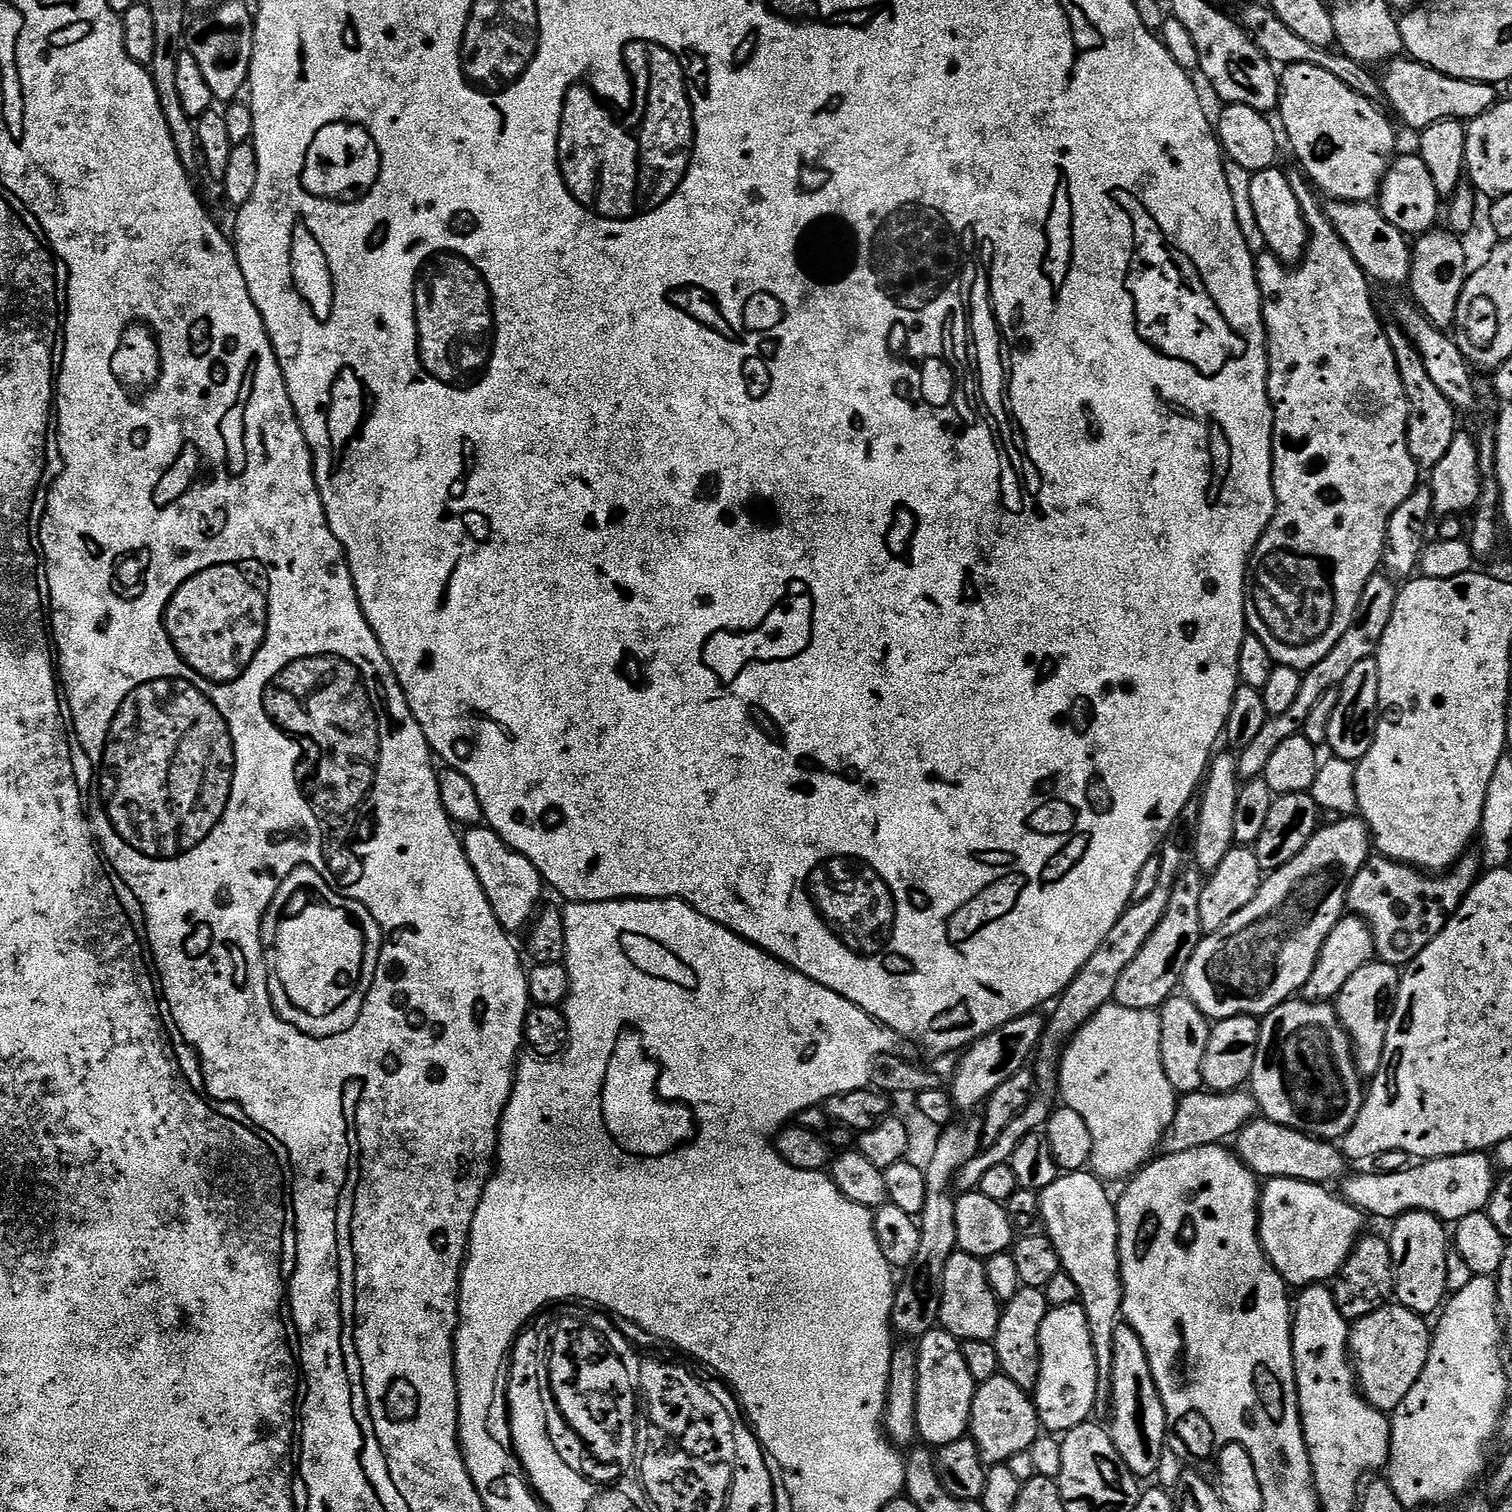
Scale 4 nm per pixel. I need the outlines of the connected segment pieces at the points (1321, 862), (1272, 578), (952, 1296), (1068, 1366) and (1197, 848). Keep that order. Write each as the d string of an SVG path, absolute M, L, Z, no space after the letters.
M1333 820L1333 824L1317 828L1286 866L1267 873L1254 899L1222 930L1207 933L1194 950L1184 971L1182 992L1209 1021L1235 1016L1263 1018L1306 986L1330 930L1345 915L1350 882L1373 847L1363 820Z
M1295 171L1288 172L1288 181L1298 198L1298 202L1302 206L1302 214L1304 215L1304 220L1308 223L1310 233L1308 248L1304 251L1304 258L1299 264L1289 266L1282 263L1277 256L1271 254L1260 254L1255 257L1256 281L1260 287L1260 298L1264 306L1264 329L1268 335L1268 397L1272 403L1272 417L1274 418L1274 430L1272 431L1272 481L1274 482L1274 494L1276 495L1276 509L1274 510L1274 518L1270 522L1270 526L1262 534L1258 546L1252 551L1251 560L1248 561L1248 578L1244 582L1244 619L1247 631L1253 636L1262 638L1262 643L1266 646L1266 650L1270 650L1270 654L1277 664L1285 664L1291 668L1307 670L1318 662L1322 662L1322 658L1326 658L1326 654L1330 654L1330 650L1334 650L1338 638L1342 638L1342 634L1346 634L1346 630L1352 625L1352 619L1358 610L1358 602L1362 598L1362 590L1366 590L1366 582L1370 582L1370 578L1377 575L1378 569L1381 567L1384 558L1384 543L1386 542L1386 526L1390 522L1390 514L1394 514L1394 510L1398 510L1398 506L1402 506L1402 502L1406 502L1406 498L1410 498L1410 494L1414 494L1414 490L1421 483L1420 476L1422 476L1422 472L1421 469L1416 467L1414 458L1408 449L1408 399L1406 398L1406 390L1402 386L1402 378L1398 374L1398 362L1394 358L1394 350L1388 341L1388 332L1386 328L1380 325L1380 320L1376 317L1375 310L1372 309L1372 292L1368 289L1370 281L1364 275L1364 271L1358 266L1354 254L1350 254L1350 250L1346 250L1342 238L1338 238L1338 230L1334 230L1328 215L1324 212L1324 204L1321 201L1316 201L1317 193L1314 191L1313 185L1306 182L1303 171Z
M957 1250L946 1262L944 1284L940 1287L939 1327L952 1335L955 1340L990 1340L995 1341L998 1322L1002 1311L1001 1301L997 1300L990 1282L986 1278L984 1260Z
M1077 1302L1049 1308L1040 1331L1040 1373L1034 1389L1036 1413L1040 1415L1043 1431L1063 1434L1085 1423L1098 1403L1097 1386L1098 1366L1084 1307Z
M1224 750L1224 753L1222 752L1213 755L1202 781L1202 795L1198 800L1200 806L1198 826L1191 847L1191 851L1194 853L1195 867L1199 868L1201 873L1204 874L1211 874L1221 864L1222 858L1226 858L1228 851L1236 844L1234 838L1234 809L1238 802L1242 781L1240 773L1236 771L1237 757L1231 751Z

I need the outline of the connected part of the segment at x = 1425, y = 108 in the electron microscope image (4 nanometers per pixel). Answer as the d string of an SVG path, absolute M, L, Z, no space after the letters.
M1397 58L1388 61L1379 77L1384 88L1384 100L1400 115L1400 120L1408 128L1423 130L1434 126L1439 120L1458 120L1467 122L1478 118L1486 110L1497 104L1497 85L1483 84L1477 80L1459 80L1442 74L1425 64L1411 58Z

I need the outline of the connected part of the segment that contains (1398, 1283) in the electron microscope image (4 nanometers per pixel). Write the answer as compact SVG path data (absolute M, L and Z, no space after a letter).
M1408 1212L1404 1216L1396 1217L1391 1225L1392 1233L1387 1233L1386 1239L1392 1255L1392 1278L1394 1281L1394 1296L1398 1303L1411 1312L1416 1312L1425 1318L1441 1311L1446 1297L1446 1258L1450 1251L1450 1232L1446 1229L1445 1221L1432 1216L1429 1212Z

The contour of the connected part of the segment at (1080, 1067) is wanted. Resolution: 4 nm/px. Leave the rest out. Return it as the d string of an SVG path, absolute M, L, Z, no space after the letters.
M1115 1002L1107 1004L1102 1010L1098 1010L1098 1014L1094 1014L1094 1018L1090 1018L1090 1022L1082 1025L1063 1049L1060 1058L1058 1096L1064 1099L1061 1100L1063 1107L1074 1110L1074 1114L1078 1114L1082 1118L1082 1122L1086 1122L1086 1127L1090 1129L1090 1138L1092 1139L1090 1168L1095 1175L1099 1176L1105 1182L1111 1182L1111 1180L1120 1179L1123 1181L1125 1178L1139 1172L1145 1164L1149 1163L1157 1155L1162 1138L1168 1133L1168 1127L1174 1122L1176 1101L1178 1099L1178 1093L1170 1086L1170 1078L1166 1078L1166 1070L1162 1070L1159 1015L1153 1010L1126 1010L1126 1006L1118 1006Z

